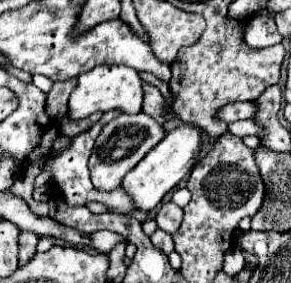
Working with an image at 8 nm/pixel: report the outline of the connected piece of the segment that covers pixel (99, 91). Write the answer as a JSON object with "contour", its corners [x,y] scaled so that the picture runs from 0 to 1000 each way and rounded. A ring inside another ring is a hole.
{"contour":[[[399,226],[330,233],[330,247],[282,261],[268,276],[268,304],[247,318],[234,353],[234,403],[247,424],[302,417],[323,396],[371,396],[392,382],[419,382],[433,403],[467,403],[488,389],[488,346],[495,346],[488,276],[460,240]]]}

